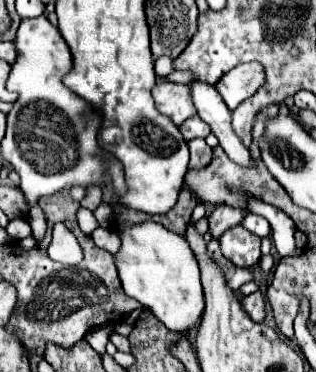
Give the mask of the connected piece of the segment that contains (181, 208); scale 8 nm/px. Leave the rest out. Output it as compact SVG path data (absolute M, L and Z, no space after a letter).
M183 187L177 205L175 205L171 211L167 211L165 215L159 215L159 217L157 217L157 215L145 215L145 221L147 221L147 219L149 219L149 221L157 221L157 223L161 223L165 229L183 235L183 233L185 233L187 219L191 217L191 211L193 211L193 207L197 205L197 201L199 201L199 199L197 199L187 187Z

